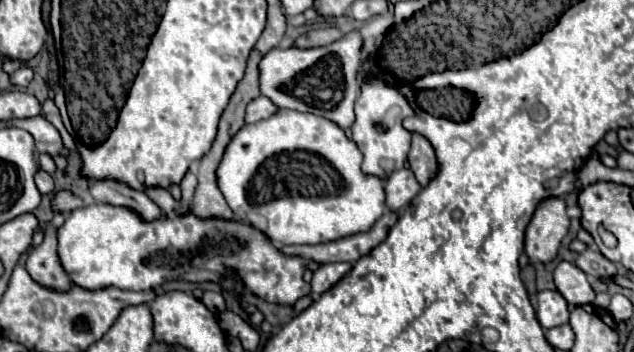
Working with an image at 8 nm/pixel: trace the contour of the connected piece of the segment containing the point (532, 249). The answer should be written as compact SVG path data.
M563 197L543 199L525 233L525 253L531 261L549 263L555 259L561 239L567 235L569 217L565 213Z

